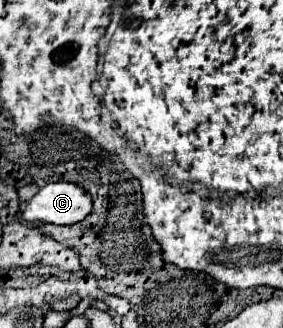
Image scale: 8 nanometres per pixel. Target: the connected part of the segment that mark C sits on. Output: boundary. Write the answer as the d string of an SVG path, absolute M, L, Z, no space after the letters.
M66 181L44 185L22 211L22 219L30 223L74 225L92 211L90 195Z

